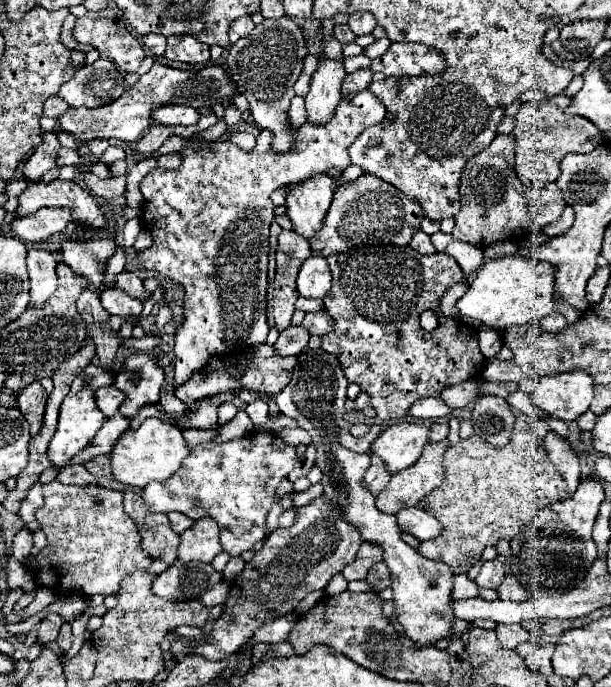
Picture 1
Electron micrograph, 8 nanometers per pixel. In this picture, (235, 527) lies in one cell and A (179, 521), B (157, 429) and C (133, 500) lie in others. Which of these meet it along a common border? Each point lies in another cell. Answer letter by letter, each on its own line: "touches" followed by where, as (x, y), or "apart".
A: touches (182, 513)
B: touches (170, 475)
C: touches (147, 506)

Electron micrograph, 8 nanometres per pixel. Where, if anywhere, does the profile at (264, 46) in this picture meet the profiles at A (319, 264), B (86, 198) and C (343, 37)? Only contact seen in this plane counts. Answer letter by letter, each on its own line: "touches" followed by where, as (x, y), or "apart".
A: apart
B: apart
C: apart

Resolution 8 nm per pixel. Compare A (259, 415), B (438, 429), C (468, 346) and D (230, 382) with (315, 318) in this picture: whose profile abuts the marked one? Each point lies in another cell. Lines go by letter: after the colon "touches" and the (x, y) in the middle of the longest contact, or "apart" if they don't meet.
A: apart
B: apart
C: touches (333, 321)
D: apart

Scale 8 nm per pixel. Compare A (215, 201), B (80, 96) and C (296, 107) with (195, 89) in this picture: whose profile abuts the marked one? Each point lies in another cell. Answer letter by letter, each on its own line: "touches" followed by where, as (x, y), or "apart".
A: apart
B: touches (100, 105)
C: apart

